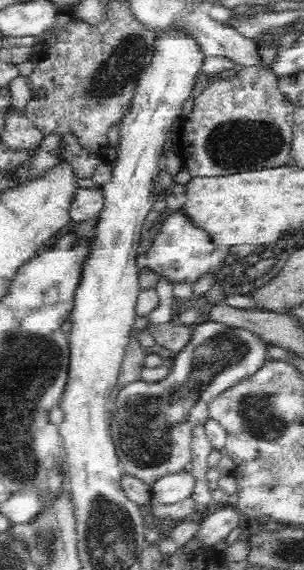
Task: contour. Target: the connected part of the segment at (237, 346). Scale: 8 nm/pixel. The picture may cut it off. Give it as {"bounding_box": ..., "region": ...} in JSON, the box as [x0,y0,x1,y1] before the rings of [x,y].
{"bounding_box":[109,322,269,486],"region":[[[197,322],[191,342],[178,352],[169,363],[169,374],[165,380],[148,383],[143,380],[127,383],[119,388],[117,398],[111,402],[109,427],[120,465],[125,473],[141,479],[150,486],[167,474],[181,472],[192,463],[191,442],[193,427],[206,424],[209,402],[218,394],[235,386],[242,378],[253,376],[269,359],[267,341],[253,331],[215,322]]]}

